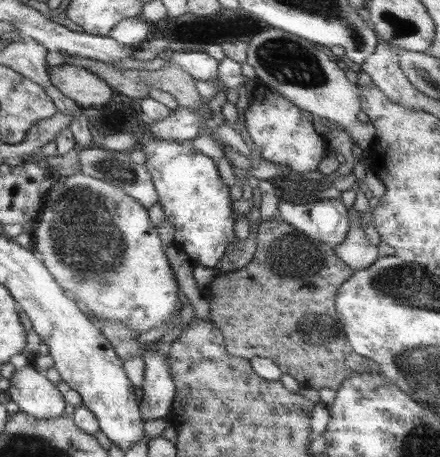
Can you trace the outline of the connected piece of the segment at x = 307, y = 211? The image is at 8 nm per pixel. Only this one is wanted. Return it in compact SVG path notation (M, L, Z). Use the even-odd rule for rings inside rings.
M272 197L278 201L278 213L273 218L288 222L295 229L306 233L308 237L325 242L330 246L342 244L350 230L348 209L340 198L308 201L304 204L292 204L280 197Z

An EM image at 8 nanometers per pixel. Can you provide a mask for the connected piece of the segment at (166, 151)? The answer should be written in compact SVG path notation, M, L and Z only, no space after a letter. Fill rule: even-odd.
M151 138L148 144L140 146L144 151L144 166L151 174L155 190L159 194L159 203L165 212L165 218L175 226L174 245L188 255L194 264L214 268L228 252L228 246L234 244L234 210L230 200L230 188L220 175L216 159L209 158L195 148L193 140L173 142L172 139Z

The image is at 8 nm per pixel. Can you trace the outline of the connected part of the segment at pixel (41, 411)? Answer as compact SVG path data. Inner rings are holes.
M31 364L14 372L9 380L7 396L18 405L20 411L44 420L66 416L67 402L62 394Z

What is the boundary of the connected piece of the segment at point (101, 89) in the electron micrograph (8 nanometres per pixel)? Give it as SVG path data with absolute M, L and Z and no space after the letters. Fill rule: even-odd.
M70 64L47 68L52 84L84 109L101 106L112 98L113 88L86 68Z

